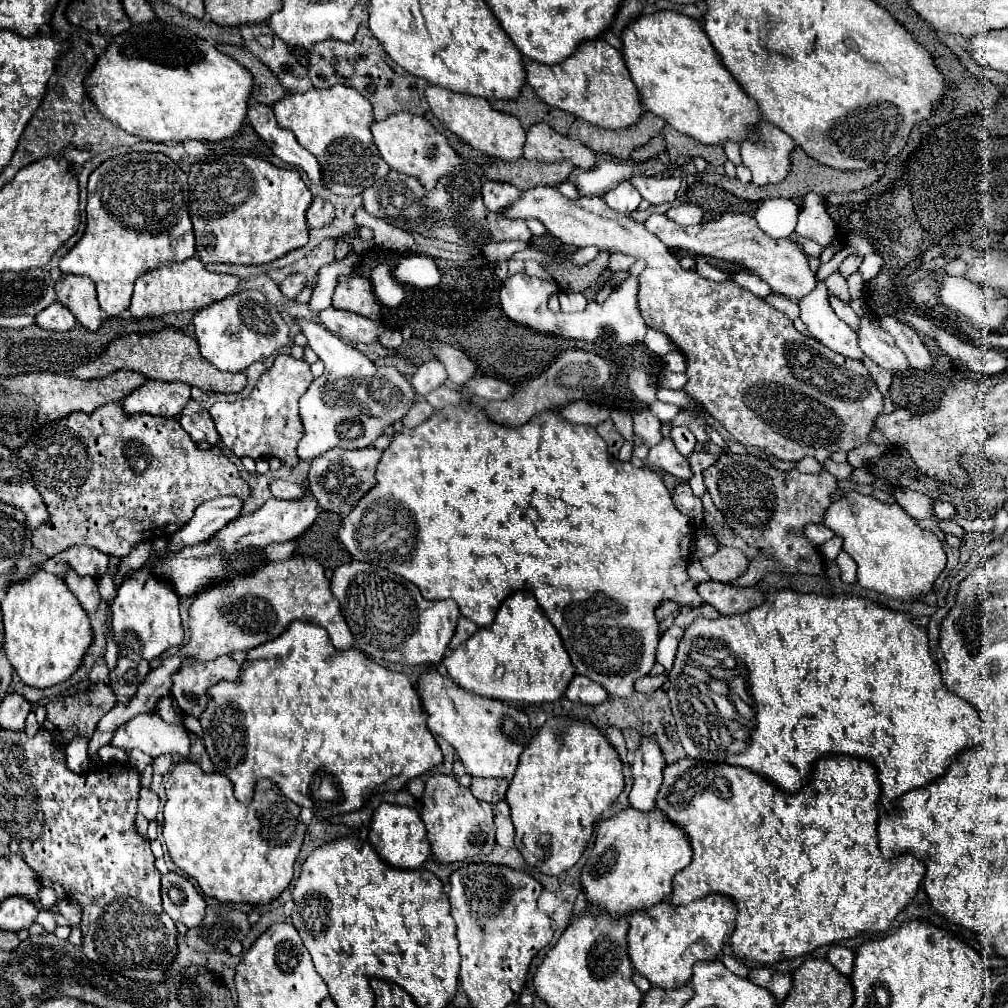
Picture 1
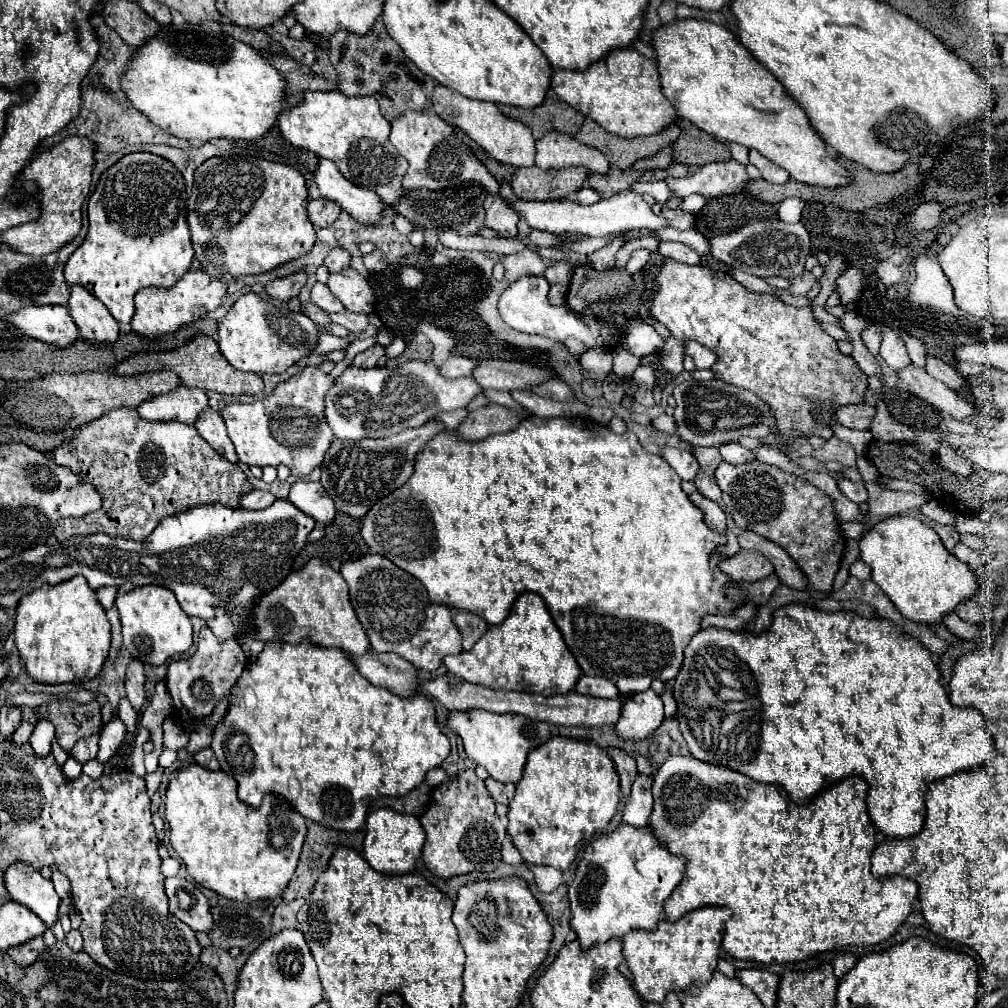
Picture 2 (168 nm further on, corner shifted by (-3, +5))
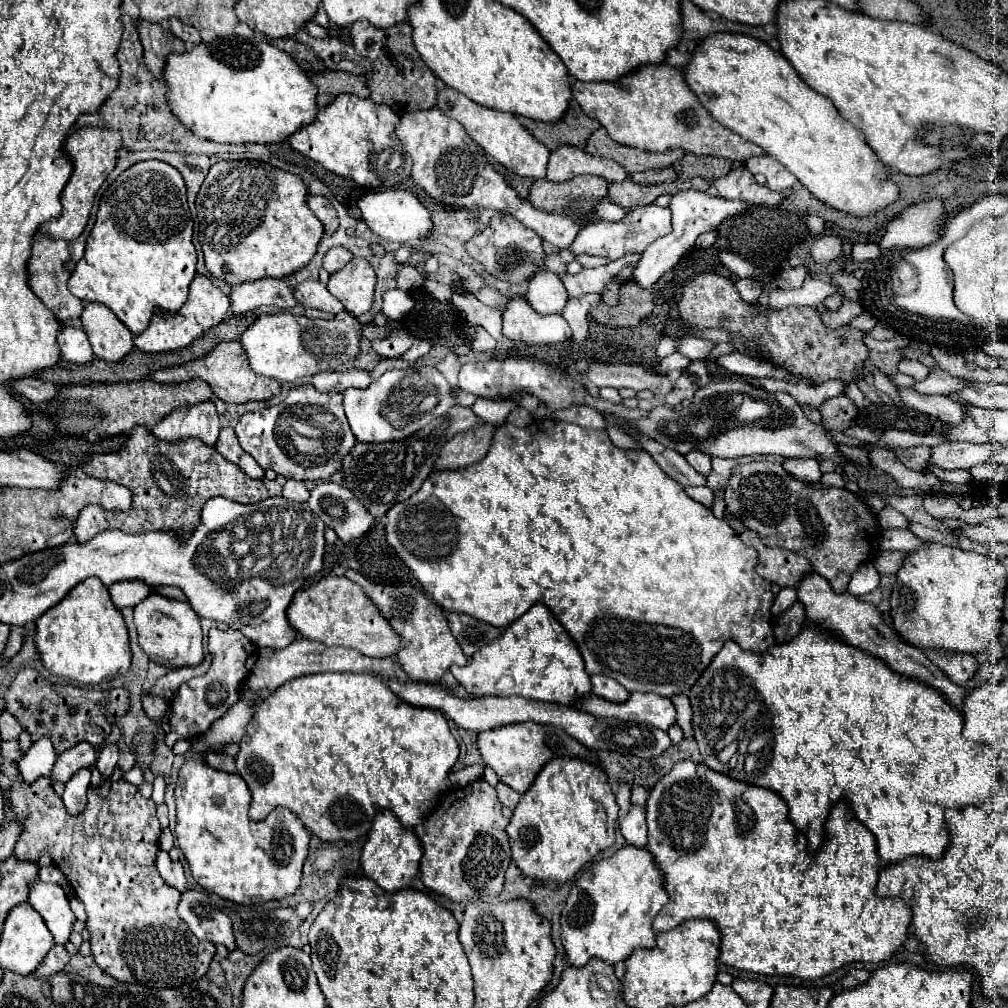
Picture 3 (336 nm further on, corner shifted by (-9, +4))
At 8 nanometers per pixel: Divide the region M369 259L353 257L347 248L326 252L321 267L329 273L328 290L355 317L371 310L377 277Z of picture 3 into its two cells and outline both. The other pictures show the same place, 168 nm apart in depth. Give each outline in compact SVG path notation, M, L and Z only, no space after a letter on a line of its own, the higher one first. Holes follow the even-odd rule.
M334 247L326 252L323 259L321 260L321 267L324 267L328 273L333 273L346 266L353 255L347 248Z
M353 257L342 269L329 273L328 290L355 317L371 310L377 277L369 259Z

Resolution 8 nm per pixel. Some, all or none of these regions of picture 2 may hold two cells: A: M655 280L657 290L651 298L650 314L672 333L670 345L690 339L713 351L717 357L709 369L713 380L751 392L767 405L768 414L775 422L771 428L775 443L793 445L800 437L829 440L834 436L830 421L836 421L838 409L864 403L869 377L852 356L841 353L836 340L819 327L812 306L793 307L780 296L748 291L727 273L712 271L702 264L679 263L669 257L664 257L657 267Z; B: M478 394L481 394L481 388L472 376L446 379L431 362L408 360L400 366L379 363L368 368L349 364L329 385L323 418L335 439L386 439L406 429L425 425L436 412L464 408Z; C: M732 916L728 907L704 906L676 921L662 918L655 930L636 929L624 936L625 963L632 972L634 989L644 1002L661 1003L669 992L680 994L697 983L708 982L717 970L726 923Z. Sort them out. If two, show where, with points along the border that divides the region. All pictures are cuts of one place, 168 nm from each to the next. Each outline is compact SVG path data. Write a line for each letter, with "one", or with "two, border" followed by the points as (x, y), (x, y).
A: one
B: one
C: one

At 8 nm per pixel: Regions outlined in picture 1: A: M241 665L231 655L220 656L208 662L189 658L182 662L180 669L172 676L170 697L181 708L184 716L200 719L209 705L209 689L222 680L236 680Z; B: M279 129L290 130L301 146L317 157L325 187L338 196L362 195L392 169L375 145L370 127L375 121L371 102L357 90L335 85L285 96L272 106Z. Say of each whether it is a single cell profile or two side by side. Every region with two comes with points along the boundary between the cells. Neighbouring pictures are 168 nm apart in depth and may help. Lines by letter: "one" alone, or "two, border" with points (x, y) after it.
A: one
B: one

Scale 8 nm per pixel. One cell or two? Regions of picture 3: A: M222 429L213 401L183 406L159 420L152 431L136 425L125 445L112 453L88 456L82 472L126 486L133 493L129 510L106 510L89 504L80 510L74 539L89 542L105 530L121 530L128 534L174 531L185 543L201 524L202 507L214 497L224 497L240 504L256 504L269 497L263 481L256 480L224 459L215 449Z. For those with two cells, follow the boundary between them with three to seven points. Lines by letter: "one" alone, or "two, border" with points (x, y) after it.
A: two, border (150, 432), (159, 440), (167, 443), (196, 439), (214, 447)

